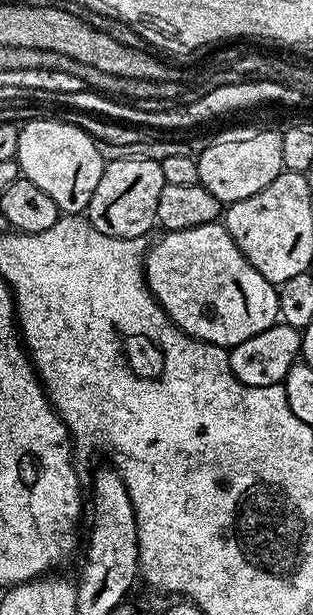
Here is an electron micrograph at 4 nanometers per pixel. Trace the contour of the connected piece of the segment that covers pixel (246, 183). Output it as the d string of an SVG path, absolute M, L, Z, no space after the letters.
M264 129L253 137L244 137L241 141L216 141L204 150L199 150L196 157L200 184L210 195L217 197L222 203L231 203L250 199L250 195L258 195L262 187L274 183L280 173L285 172L282 163L282 132L277 129Z

